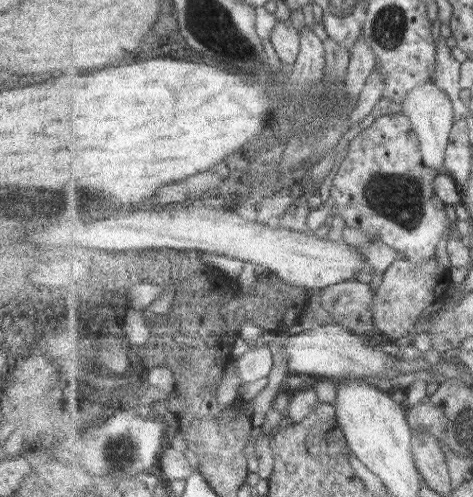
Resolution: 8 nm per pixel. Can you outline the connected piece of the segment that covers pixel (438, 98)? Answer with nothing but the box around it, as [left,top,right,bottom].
[401,78,457,173]

